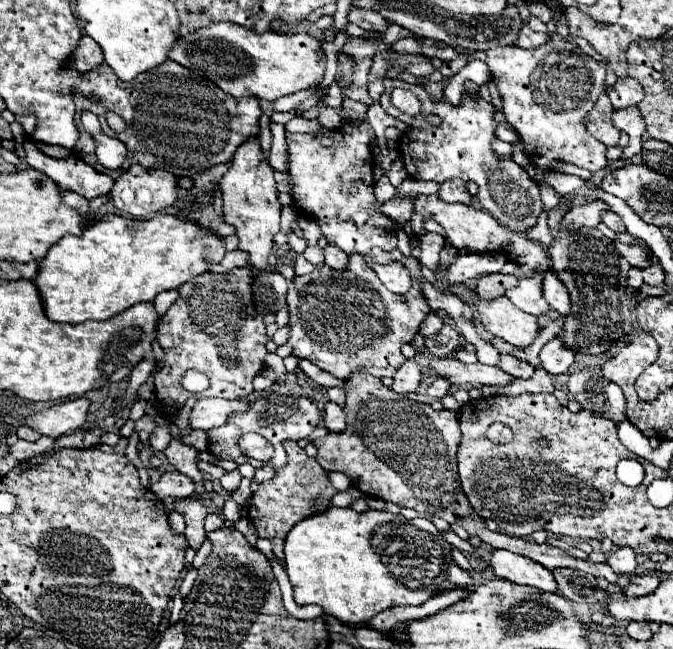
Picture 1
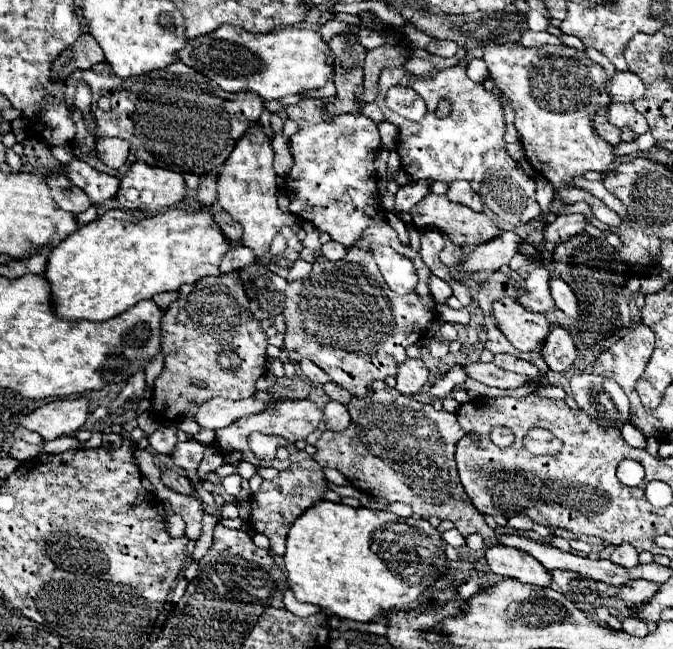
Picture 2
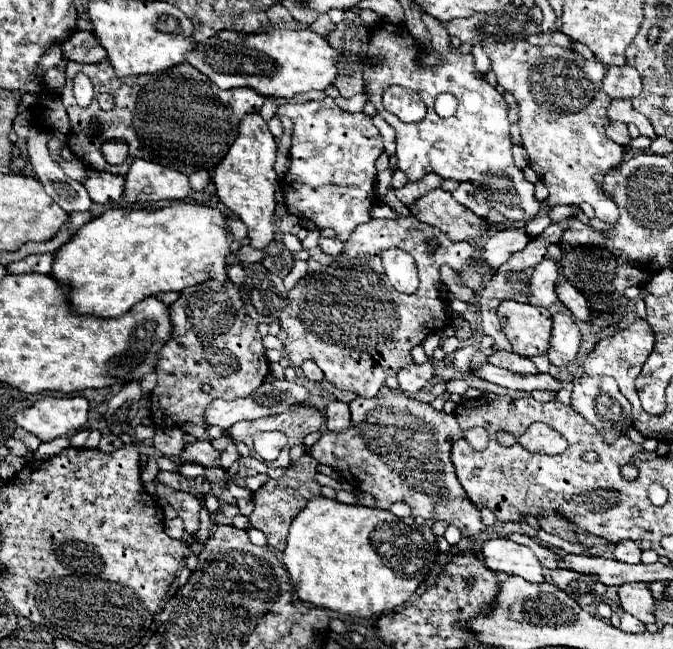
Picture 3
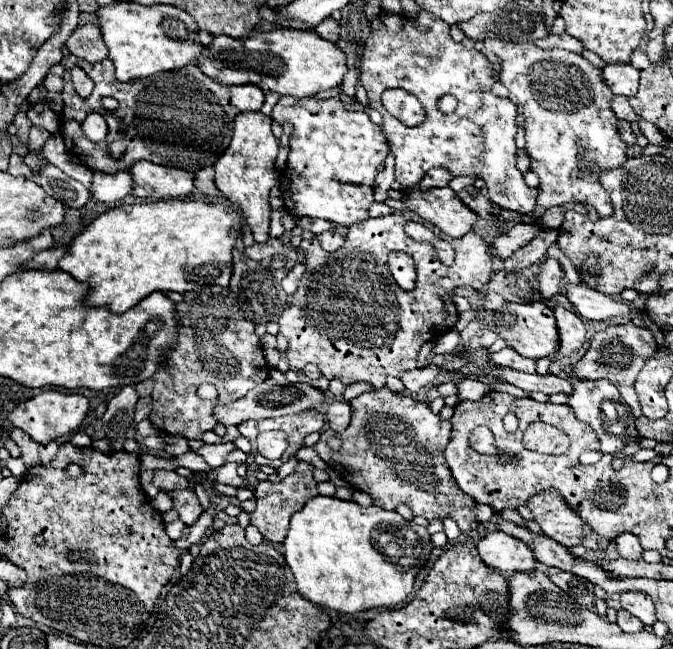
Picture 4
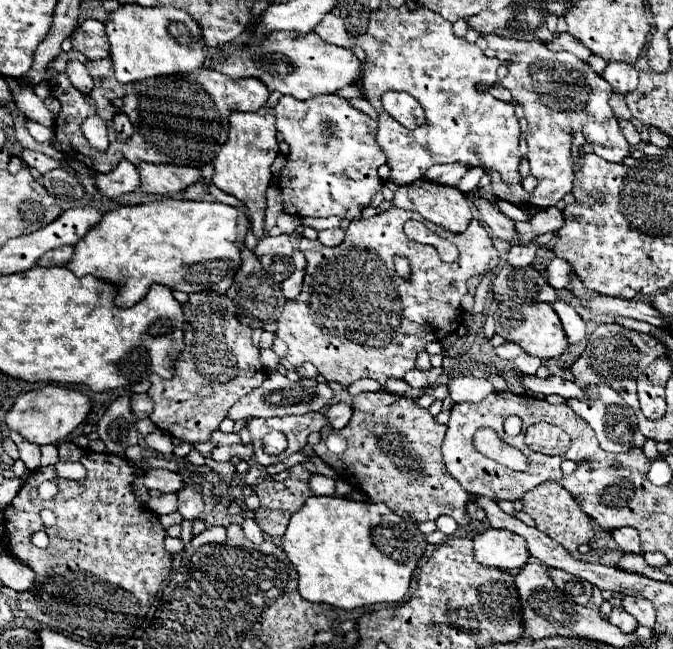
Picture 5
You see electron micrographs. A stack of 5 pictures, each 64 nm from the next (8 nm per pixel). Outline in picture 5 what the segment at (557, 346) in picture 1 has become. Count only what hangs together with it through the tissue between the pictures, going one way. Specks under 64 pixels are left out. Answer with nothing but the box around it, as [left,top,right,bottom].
[552,302,586,346]

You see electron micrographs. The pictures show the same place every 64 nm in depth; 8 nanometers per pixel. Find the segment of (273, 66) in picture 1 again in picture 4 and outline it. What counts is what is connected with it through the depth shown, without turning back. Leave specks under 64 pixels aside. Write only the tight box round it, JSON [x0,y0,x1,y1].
[198,28,348,98]

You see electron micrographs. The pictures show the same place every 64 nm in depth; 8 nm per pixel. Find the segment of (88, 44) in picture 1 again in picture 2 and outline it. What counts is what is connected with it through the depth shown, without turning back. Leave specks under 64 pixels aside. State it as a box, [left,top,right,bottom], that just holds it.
[51,34,104,81]

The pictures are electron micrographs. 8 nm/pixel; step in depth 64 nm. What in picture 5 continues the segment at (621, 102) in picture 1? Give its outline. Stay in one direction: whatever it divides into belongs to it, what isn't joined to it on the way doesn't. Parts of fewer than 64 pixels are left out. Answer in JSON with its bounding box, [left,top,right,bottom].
[602,62,638,94]

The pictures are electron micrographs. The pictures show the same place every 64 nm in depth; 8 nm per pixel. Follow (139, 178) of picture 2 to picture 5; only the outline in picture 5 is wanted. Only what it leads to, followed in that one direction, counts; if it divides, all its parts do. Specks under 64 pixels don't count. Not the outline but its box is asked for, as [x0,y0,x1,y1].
[136,162,200,196]

